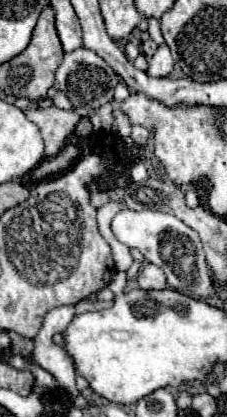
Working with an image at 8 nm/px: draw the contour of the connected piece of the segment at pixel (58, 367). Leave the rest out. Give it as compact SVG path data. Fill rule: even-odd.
M34 338L34 352L32 358L38 366L48 370L60 384L60 388L68 390L72 396L78 396L76 380L74 380L74 366L72 358L66 354L66 350L52 340L38 340Z

